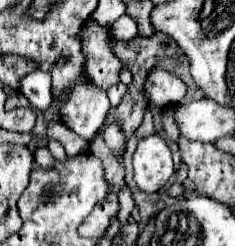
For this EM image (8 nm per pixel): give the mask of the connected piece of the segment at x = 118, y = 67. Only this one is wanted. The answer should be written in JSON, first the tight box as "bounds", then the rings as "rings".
{"bounds":[81,19,123,91],"rings":[[[95,19],[83,25],[81,53],[85,55],[85,79],[95,87],[109,91],[119,83],[123,63],[113,53],[111,27],[99,25]]]}

